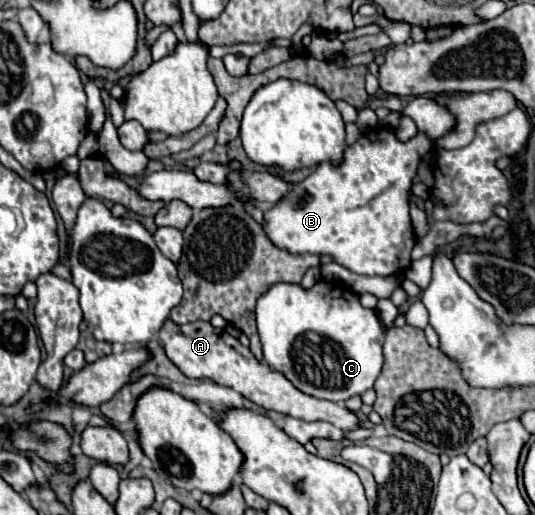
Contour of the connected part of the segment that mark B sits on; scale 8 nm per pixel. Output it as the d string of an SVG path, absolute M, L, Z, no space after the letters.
M495 89L489 93L441 93L435 97L439 105L449 105L449 113L457 117L457 125L453 125L453 133L445 133L441 141L429 141L425 133L417 131L415 137L409 141L397 141L395 131L389 127L375 127L369 133L363 133L353 145L343 151L343 159L339 165L325 161L317 167L313 175L305 181L291 187L291 191L275 205L273 209L265 211L265 233L273 241L273 245L287 249L289 253L303 255L303 253L319 253L319 255L333 255L335 263L347 267L353 273L361 275L391 275L403 273L409 267L409 253L417 241L411 217L409 217L409 189L417 175L421 157L427 155L431 149L459 149L473 141L473 129L481 125L481 121L491 121L497 117L507 115L517 107L517 99L503 89Z

